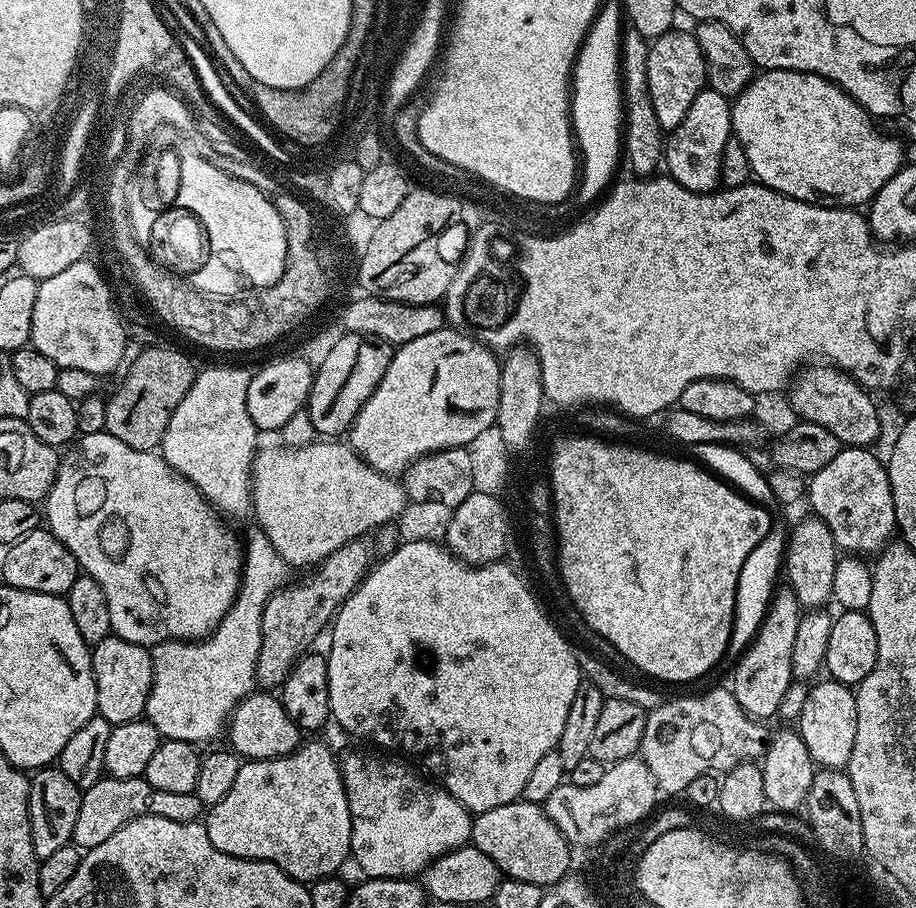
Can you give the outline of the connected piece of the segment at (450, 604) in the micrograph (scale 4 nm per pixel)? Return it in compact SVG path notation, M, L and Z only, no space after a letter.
M435 539L403 541L385 556L388 557L380 565L377 563L361 580L360 585L344 599L330 625L332 641L328 644L326 659L331 719L337 720L352 736L373 740L380 747L377 749L387 750L392 754L403 754L405 757L413 756L417 765L425 764L437 776L433 777L442 787L454 794L454 798L458 798L458 802L462 802L462 806L466 806L473 814L494 810L494 806L506 806L521 799L534 765L546 753L553 751L562 738L566 714L570 714L570 706L578 694L582 679L579 662L576 661L577 649L554 620L552 625L551 618L540 609L540 604L536 601L535 594L528 589L527 582L506 564L507 562L479 566L468 564Z

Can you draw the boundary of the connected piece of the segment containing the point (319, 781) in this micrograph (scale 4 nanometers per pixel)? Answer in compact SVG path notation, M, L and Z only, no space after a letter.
M312 740L309 744L308 741L301 743L289 756L241 763L230 794L207 809L206 827L210 842L214 842L222 854L274 862L274 866L301 882L337 875L341 871L339 868L349 863L352 851L352 819L338 756L322 741Z

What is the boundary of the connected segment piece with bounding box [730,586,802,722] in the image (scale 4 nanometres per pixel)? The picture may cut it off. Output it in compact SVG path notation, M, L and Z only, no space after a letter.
M787 586L777 587L776 593L768 607L766 618L756 632L752 645L735 661L732 672L730 691L742 706L747 716L761 722L768 722L771 716L775 717L780 710L782 697L792 683L792 655L794 654L794 637L798 631L798 622L802 609L794 590Z

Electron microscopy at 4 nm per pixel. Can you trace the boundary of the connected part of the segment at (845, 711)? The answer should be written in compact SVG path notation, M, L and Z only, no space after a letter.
M820 678L809 687L806 706L798 721L798 731L806 750L810 750L813 765L820 768L847 769L850 750L854 750L854 734L858 730L856 694L849 685L831 678Z

